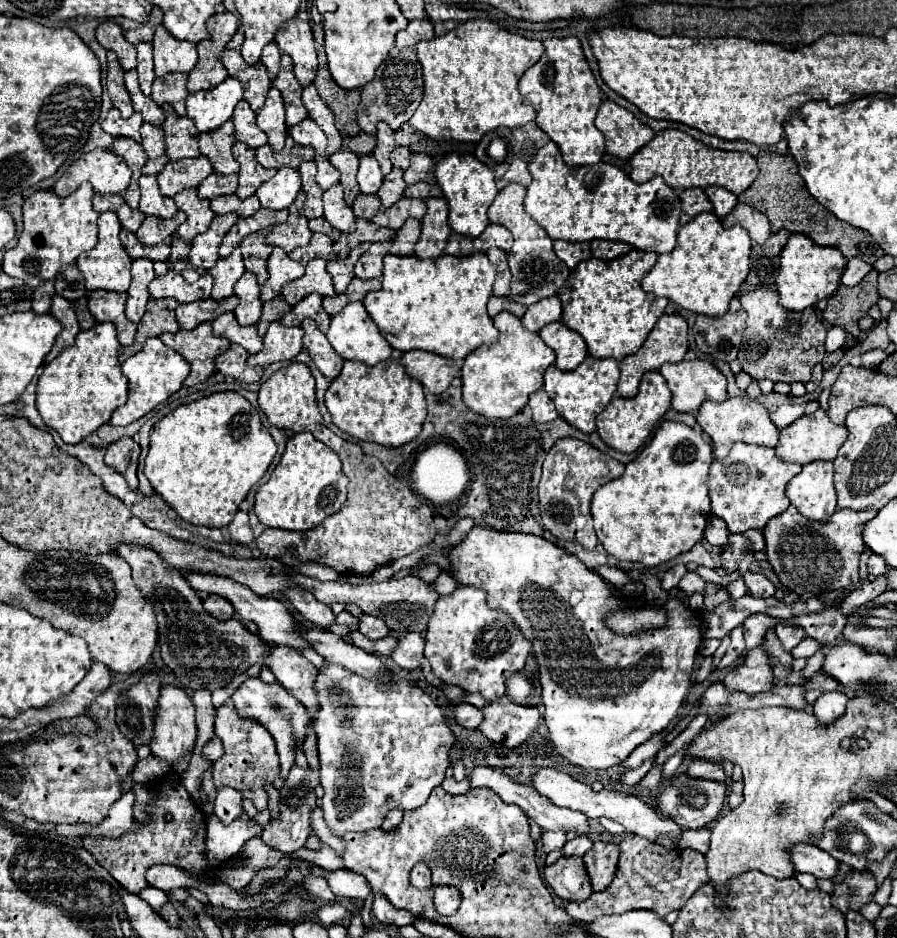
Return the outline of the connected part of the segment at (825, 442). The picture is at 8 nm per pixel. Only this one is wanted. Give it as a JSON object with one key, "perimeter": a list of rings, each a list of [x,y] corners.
{"perimeter":[[[818,409],[810,415],[802,415],[792,425],[788,425],[786,429],[780,431],[780,441],[776,445],[776,453],[784,461],[800,463],[800,465],[806,465],[812,461],[834,461],[836,453],[842,447],[842,443],[846,441],[846,437],[848,437],[846,427],[832,423],[828,413]]]}

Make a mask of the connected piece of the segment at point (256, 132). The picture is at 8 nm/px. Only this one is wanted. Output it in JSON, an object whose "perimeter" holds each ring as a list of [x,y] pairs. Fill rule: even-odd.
{"perimeter":[[[242,99],[236,105],[232,121],[236,125],[236,141],[246,143],[252,149],[268,143],[268,137],[266,137],[264,131],[258,129],[258,125],[256,125],[256,113],[250,109],[250,105],[248,105],[246,99]]]}

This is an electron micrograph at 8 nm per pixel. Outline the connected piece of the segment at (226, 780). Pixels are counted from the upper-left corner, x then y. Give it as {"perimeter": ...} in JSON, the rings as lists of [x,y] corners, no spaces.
{"perimeter":[[[226,699],[226,703],[218,709],[214,727],[216,727],[216,735],[222,739],[222,745],[224,745],[224,755],[212,767],[216,787],[236,789],[242,793],[244,799],[252,799],[258,811],[264,811],[268,805],[268,795],[264,791],[264,779],[272,781],[274,775],[280,773],[280,761],[278,761],[272,735],[256,719],[240,717],[230,699]]]}

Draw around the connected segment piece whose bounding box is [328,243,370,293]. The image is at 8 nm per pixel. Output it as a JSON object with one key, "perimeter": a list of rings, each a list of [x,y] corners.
{"perimeter":[[[362,243],[362,245],[354,247],[346,259],[342,259],[342,261],[328,261],[328,273],[334,279],[336,293],[342,293],[348,287],[348,283],[354,279],[354,265],[360,259],[360,255],[366,253],[368,249],[370,249],[370,243]]]}

